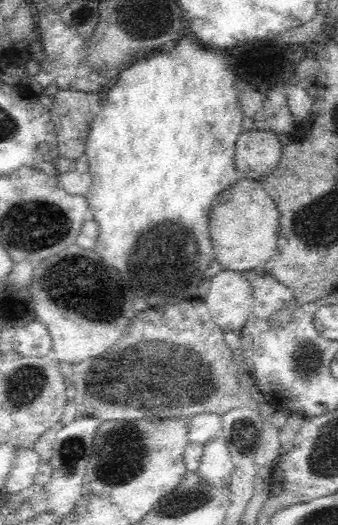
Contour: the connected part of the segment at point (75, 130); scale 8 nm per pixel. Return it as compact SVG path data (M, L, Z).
M80 90L56 92L50 114L56 126L60 158L70 158L70 162L76 162L86 154L92 118L98 116L102 98L102 94L88 94Z

